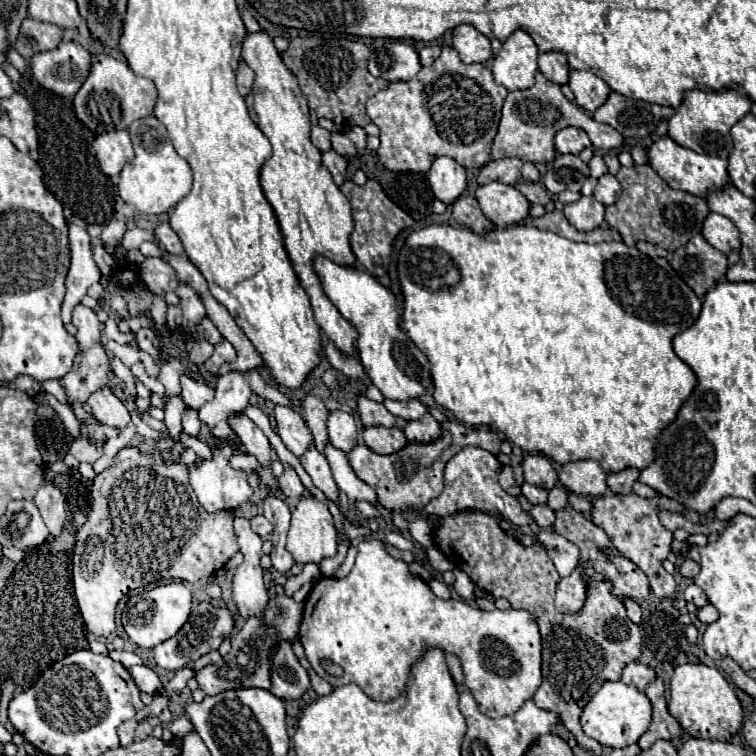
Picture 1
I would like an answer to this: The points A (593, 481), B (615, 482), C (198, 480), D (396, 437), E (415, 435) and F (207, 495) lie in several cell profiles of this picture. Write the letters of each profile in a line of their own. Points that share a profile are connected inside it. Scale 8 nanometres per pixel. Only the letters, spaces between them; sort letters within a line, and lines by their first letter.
A
B
C F
D
E

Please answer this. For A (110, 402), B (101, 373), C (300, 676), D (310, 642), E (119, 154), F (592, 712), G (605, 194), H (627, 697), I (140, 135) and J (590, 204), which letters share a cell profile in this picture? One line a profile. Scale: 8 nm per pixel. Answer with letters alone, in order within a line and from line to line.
A
B
C
D
E
F H
G
I
J

